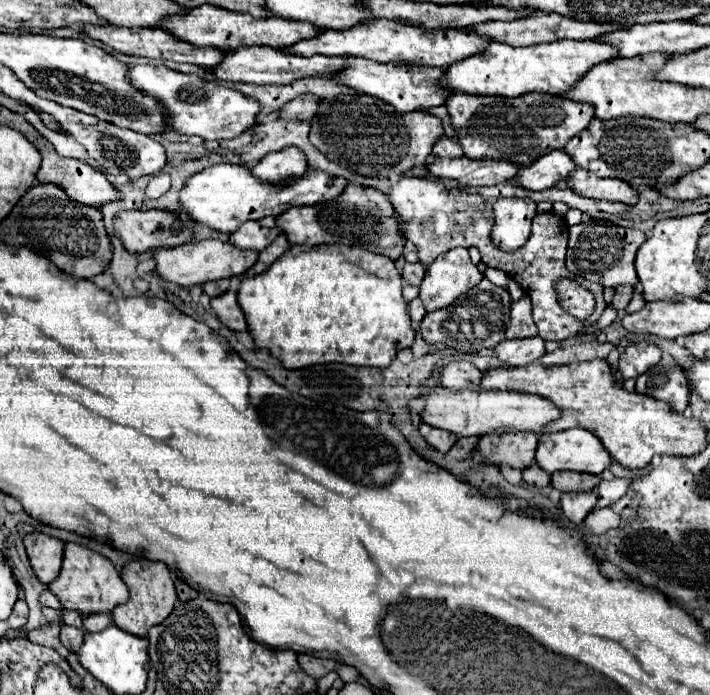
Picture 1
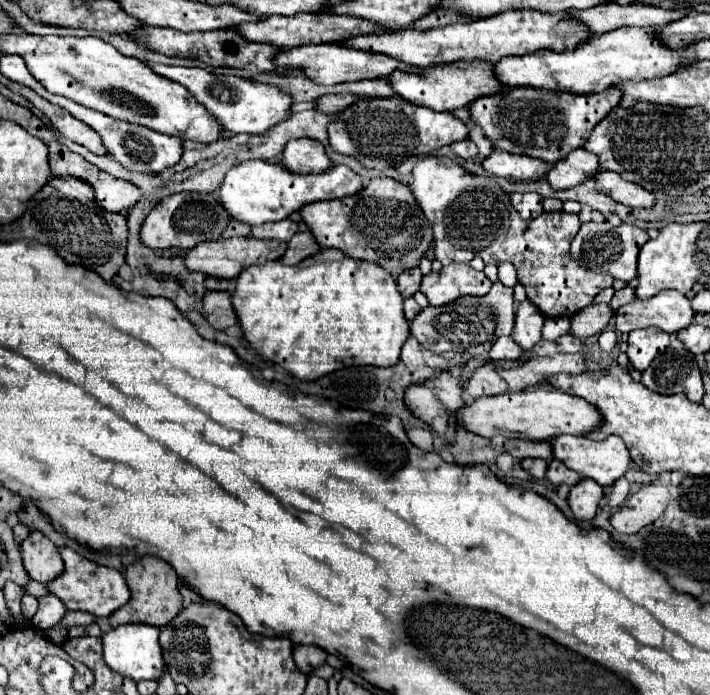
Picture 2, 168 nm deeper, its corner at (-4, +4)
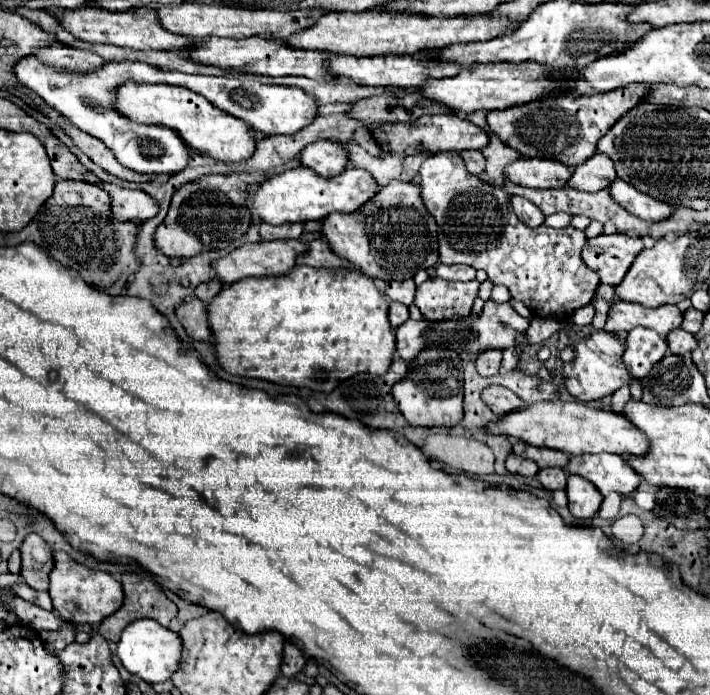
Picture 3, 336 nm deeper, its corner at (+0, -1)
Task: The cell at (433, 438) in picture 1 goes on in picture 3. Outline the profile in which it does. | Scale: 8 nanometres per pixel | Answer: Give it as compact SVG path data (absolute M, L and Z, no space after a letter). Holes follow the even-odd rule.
M433 347L419 353L413 363L413 369L405 379L395 383L393 397L413 427L453 427L463 419L463 365L457 353L445 347Z

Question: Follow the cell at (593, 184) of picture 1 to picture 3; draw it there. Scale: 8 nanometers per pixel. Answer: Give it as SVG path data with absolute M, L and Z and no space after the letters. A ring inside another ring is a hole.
M615 179L607 191L613 197L613 201L617 201L629 213L633 213L645 221L661 221L673 213L671 205L665 205L663 201L657 201L645 193L639 193L637 189L633 189L633 185L629 185L621 179Z

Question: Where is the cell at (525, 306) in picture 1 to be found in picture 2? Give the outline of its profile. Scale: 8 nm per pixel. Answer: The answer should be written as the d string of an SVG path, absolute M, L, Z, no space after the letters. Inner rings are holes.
M529 300L521 302L517 308L517 318L515 318L515 330L513 330L513 340L523 348L531 350L539 340L541 340L541 328L543 328L545 316L539 312L537 306L533 306Z

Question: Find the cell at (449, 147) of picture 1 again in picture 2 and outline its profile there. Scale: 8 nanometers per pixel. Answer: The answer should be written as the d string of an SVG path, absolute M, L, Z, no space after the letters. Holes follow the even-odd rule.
M471 140L457 142L457 144L453 144L451 148L453 148L453 152L455 152L459 158L463 158L463 160L471 160L471 158L475 158L475 156L479 154L477 146L475 146Z

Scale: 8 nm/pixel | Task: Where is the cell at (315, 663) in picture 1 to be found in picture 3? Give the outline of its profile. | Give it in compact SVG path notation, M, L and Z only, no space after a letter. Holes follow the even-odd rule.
M285 643L285 649L283 649L283 663L281 663L281 673L285 677L295 677L297 673L303 671L305 667L305 657L303 653L293 645L293 643Z

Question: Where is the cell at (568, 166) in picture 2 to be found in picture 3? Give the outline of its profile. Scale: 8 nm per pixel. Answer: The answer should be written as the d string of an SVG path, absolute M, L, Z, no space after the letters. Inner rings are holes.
M595 153L587 161L575 167L571 179L567 181L567 187L577 191L601 191L609 185L609 181L615 181L615 167L613 161L607 155Z

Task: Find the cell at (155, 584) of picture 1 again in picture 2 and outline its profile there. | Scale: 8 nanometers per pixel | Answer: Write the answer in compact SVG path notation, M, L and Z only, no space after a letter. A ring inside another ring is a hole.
M143 556L141 560L133 562L131 566L125 568L125 580L131 590L131 600L109 616L109 622L113 628L117 628L121 624L129 624L129 622L143 622L143 624L161 628L161 626L169 624L173 620L173 616L179 614L181 594L177 590L177 574L167 562L153 558L153 556Z

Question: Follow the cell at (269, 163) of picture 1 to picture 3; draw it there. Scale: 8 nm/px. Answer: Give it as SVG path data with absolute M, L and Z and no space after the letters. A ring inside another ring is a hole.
M315 141L301 151L299 161L321 177L333 177L345 169L347 151L333 141Z

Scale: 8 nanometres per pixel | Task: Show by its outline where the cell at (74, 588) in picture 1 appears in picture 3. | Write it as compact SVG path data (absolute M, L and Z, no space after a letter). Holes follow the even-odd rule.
M55 551L55 567L51 571L49 595L53 599L55 611L75 625L81 625L81 623L99 625L105 617L109 617L123 605L121 583L111 573L89 569L89 567L73 561L65 551ZM65 601L71 601L75 605L75 613L65 611Z

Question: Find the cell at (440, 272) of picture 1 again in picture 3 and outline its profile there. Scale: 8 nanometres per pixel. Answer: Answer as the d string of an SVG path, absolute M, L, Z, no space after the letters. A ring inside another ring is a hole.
M429 277L417 287L415 305L421 309L423 317L431 321L443 321L451 317L467 317L471 313L473 301L479 295L479 283L467 281L445 281L439 277Z

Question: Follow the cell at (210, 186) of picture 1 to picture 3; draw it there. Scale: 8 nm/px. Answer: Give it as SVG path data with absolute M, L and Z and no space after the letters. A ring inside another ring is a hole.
M297 167L297 169L271 175L261 183L249 185L245 205L251 211L251 217L255 221L283 225L283 223L321 221L333 211L351 213L359 209L365 201L369 201L375 193L377 193L375 179L365 169L347 167L343 173L325 179L325 177L319 177L313 169Z

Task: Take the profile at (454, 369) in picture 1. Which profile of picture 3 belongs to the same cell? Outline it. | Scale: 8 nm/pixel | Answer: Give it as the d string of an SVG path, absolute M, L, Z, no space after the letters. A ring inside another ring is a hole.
M493 385L493 387L487 387L483 393L481 393L481 399L483 403L495 413L495 415L501 415L501 413L509 413L509 411L517 411L521 407L525 407L525 403L509 389L501 387L501 385Z

